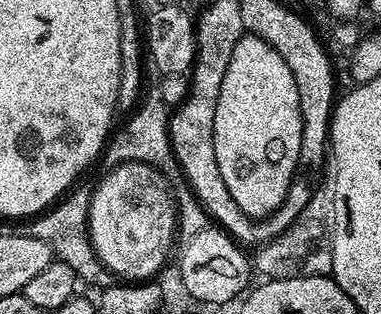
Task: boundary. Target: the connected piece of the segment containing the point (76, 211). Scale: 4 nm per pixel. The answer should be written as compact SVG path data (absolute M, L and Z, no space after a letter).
M72 188L58 204L48 208L42 215L36 216L30 222L32 225L29 233L30 236L45 242L58 260L69 263L69 267L73 267L73 271L84 286L92 285L95 291L102 291L108 289L113 283L113 274L110 269L103 266L103 260L95 254L95 248L91 242L89 218L92 190L79 188Z

